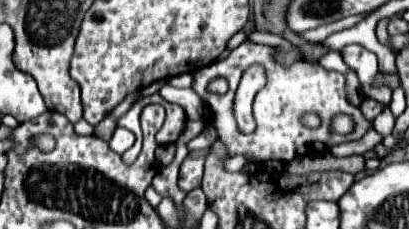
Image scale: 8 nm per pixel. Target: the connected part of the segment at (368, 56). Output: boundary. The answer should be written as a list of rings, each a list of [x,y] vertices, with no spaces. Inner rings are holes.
[[[348,45],[344,49],[342,57],[344,57],[344,63],[358,73],[364,97],[388,105],[392,89],[376,85],[376,75],[378,75],[378,59],[376,59],[376,55],[372,51],[368,51],[368,49],[364,49],[362,45]]]

